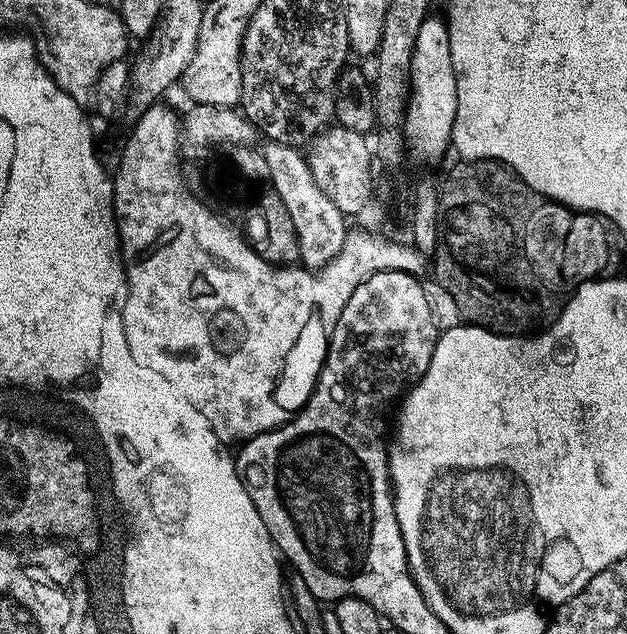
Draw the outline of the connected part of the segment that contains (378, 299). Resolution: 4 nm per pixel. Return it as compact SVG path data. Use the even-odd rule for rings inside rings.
M382 272L382 273L374 273L372 277L367 278L366 282L362 282L360 286L356 290L354 290L354 294L350 294L350 298L346 302L346 306L342 310L342 314L336 317L334 323L330 328L330 339L328 341L328 356L324 360L324 367L320 369L320 376L316 380L316 388L312 392L312 397L304 403L304 407L297 411L296 415L292 417L291 420L288 420L281 426L280 428L271 428L269 432L263 432L262 434L258 434L254 437L253 440L245 440L243 443L239 445L240 448L240 456L237 455L235 457L236 461L236 470L240 473L240 479L244 481L244 489L250 494L250 498L254 502L254 506L258 510L258 514L262 518L262 522L266 526L266 530L269 534L272 535L272 542L276 545L279 555L283 557L285 561L293 569L298 567L298 562L302 560L302 556L304 556L304 550L306 550L306 546L304 546L304 540L300 540L302 536L298 534L298 530L292 530L292 526L290 526L290 522L282 522L282 520L288 520L288 516L292 514L290 510L292 510L292 504L298 504L296 500L296 492L298 490L302 490L300 488L300 484L296 484L298 480L306 480L306 474L308 474L308 480L314 484L314 486L320 486L320 502L304 502L304 506L308 506L310 508L310 512L312 512L312 516L316 516L318 512L322 512L322 486L338 486L338 462L344 462L344 460L348 460L348 458L352 458L352 448L358 452L358 456L362 458L362 462L368 466L366 468L366 472L368 472L368 476L372 478L372 480L382 480L382 478L390 478L388 474L388 449L390 447L389 444L389 436L390 436L390 424L388 428L388 415L393 415L394 409L397 407L398 401L409 391L411 385L415 384L417 380L422 378L422 374L426 374L426 370L430 366L430 358L434 354L434 346L436 345L436 337L438 335L438 329L434 324L434 318L431 317L430 305L426 300L426 294L424 293L424 284L421 283L419 279L415 276L411 276L406 272ZM278 462L284 462L284 464L288 464L288 472L282 472L282 478L284 478L284 482L282 482L282 494L284 494L284 508L286 508L286 512L288 512L288 516L286 516L286 512L282 510L282 506L280 506L280 500L278 500L278 496L274 494L276 492L276 488L274 488L274 478L278 478L278 468L282 468Z

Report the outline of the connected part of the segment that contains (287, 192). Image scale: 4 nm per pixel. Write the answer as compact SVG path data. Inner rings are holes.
M267 141L262 151L271 172L271 187L278 193L290 213L297 240L300 244L300 260L312 270L323 269L336 257L345 240L347 219L334 206L332 200L314 182L307 157L297 148L284 143Z

